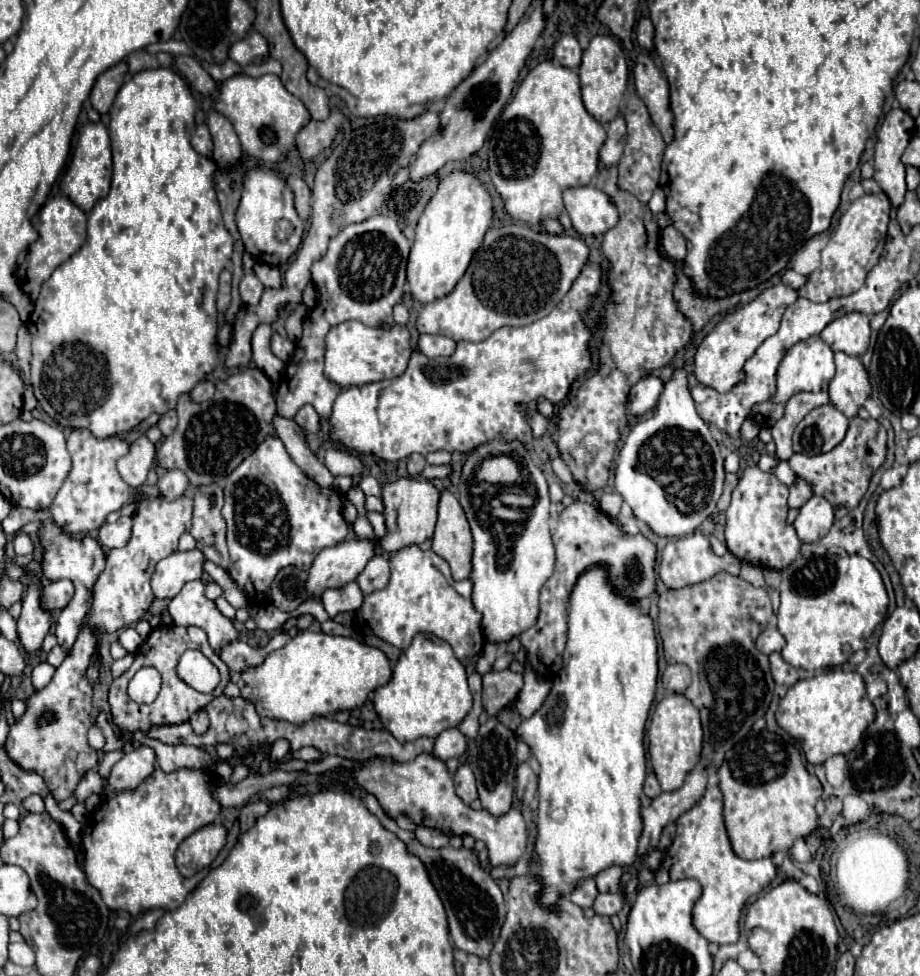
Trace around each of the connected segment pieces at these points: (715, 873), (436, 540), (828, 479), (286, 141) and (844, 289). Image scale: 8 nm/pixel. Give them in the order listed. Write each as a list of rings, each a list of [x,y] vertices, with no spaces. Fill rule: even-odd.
[[[706,787],[704,797],[688,809],[676,821],[676,837],[662,863],[670,879],[696,879],[702,885],[702,897],[694,905],[694,927],[710,943],[736,943],[738,921],[748,897],[760,893],[776,877],[776,865],[772,859],[744,861],[732,851],[724,817],[722,817],[722,793],[718,787]]]
[[[442,491],[438,523],[432,537],[432,551],[444,557],[456,581],[468,579],[472,573],[472,533],[466,515],[450,491]]]
[[[852,417],[848,433],[840,445],[836,445],[830,453],[820,453],[814,457],[794,453],[788,463],[796,477],[804,479],[814,495],[824,497],[834,509],[858,507],[860,499],[864,497],[874,471],[886,459],[886,429],[876,419],[862,419]]]
[[[234,75],[228,81],[220,83],[216,111],[222,113],[232,125],[240,139],[242,151],[252,155],[262,163],[280,161],[288,149],[294,145],[296,133],[310,121],[308,109],[298,97],[288,93],[278,75]]]
[[[884,193],[880,195],[862,195],[860,199],[852,201],[848,211],[840,217],[834,235],[830,237],[828,245],[822,249],[822,263],[820,267],[808,275],[808,281],[798,289],[800,297],[806,297],[814,303],[824,303],[832,297],[842,297],[854,293],[862,287],[866,273],[872,269],[879,260],[888,227],[890,215],[890,201]]]

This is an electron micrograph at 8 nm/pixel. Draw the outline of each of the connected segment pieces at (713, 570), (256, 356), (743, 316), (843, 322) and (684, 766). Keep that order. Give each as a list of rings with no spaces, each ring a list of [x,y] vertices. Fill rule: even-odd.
[[[700,531],[696,533],[690,533],[686,537],[680,537],[676,541],[670,541],[664,551],[662,551],[662,563],[660,563],[660,579],[664,581],[666,587],[670,589],[680,589],[680,587],[686,587],[686,585],[694,585],[694,583],[700,583],[700,581],[706,581],[710,579],[712,575],[720,573],[720,571],[728,571],[732,575],[738,575],[740,573],[740,561],[738,557],[732,557],[732,553],[726,553],[722,557],[718,557],[712,547],[710,547],[710,541],[706,535],[702,535]]]
[[[260,323],[252,335],[252,361],[260,371],[264,371],[270,377],[270,381],[276,383],[284,373],[286,363],[272,353],[270,337],[272,337],[272,327],[268,323]]]
[[[774,285],[774,287],[768,287],[766,291],[762,291],[750,303],[738,307],[734,313],[726,315],[718,325],[714,325],[714,329],[702,339],[702,343],[696,349],[696,355],[694,355],[696,379],[702,385],[712,387],[720,393],[730,391],[738,381],[744,379],[744,373],[742,373],[744,361],[754,355],[754,351],[762,345],[762,341],[766,337],[770,337],[778,331],[784,309],[788,305],[792,305],[796,299],[798,299],[796,289],[792,289],[788,285]]]
[[[848,313],[834,319],[820,333],[822,341],[832,347],[832,351],[842,351],[852,357],[860,357],[868,349],[870,341],[870,317],[864,313]]]
[[[678,693],[666,695],[654,709],[652,723],[648,729],[648,753],[652,763],[652,749],[654,749],[654,773],[660,781],[662,791],[676,791],[684,785],[686,775],[696,767],[702,751],[702,725],[698,709]]]

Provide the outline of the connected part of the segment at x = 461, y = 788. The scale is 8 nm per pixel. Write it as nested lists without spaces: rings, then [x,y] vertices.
[[[460,765],[458,771],[454,773],[454,783],[456,783],[456,793],[464,803],[472,803],[478,795],[476,795],[476,779],[474,773],[468,765]]]

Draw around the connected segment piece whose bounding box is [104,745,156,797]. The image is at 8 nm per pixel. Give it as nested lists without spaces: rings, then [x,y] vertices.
[[[140,745],[138,749],[126,753],[114,767],[108,777],[108,789],[106,797],[110,793],[122,791],[122,789],[136,789],[152,771],[156,765],[156,753],[148,745]]]

